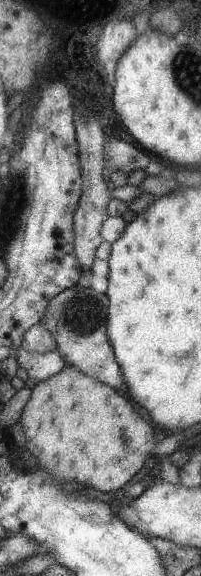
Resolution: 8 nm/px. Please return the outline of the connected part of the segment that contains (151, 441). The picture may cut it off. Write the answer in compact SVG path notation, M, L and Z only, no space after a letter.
M65 365L54 377L35 383L19 424L22 425L26 435L26 448L37 461L40 461L42 467L48 469L52 477L76 481L102 493L122 488L144 467L144 461L148 457L169 456L178 450L178 445L184 441L183 434L169 432L166 432L166 437L162 441L158 441L156 435L160 433L159 427L156 427L151 419L142 417L128 397L120 395L117 389L96 381L94 377L84 375L72 365Z

